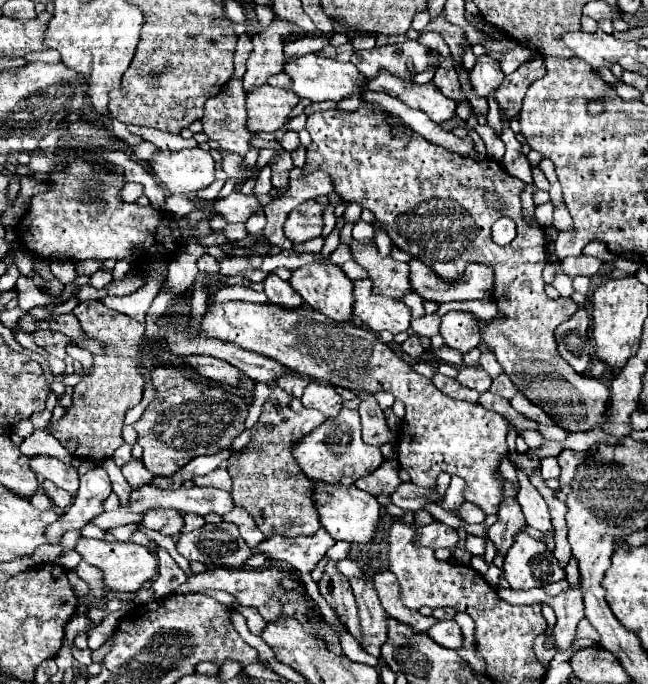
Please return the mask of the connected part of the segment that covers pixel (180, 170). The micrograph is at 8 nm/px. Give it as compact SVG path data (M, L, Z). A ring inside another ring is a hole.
M199 146L177 152L159 150L149 166L169 194L193 194L215 180L215 162Z

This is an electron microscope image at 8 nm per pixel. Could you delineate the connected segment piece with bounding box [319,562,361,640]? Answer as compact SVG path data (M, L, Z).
M329 562L325 566L325 574L319 580L319 592L327 600L327 604L335 610L339 620L345 624L347 632L359 640L361 638L361 626L359 626L359 614L357 614L357 602L353 598L353 590L345 576L341 576L335 568L335 562Z

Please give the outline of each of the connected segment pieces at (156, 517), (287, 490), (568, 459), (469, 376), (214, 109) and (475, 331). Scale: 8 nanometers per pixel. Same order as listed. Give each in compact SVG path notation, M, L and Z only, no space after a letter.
M153 508L149 512L143 514L141 526L149 528L149 530L157 530L165 536L175 536L181 530L181 514L177 514L177 510L167 510L167 508Z
M271 384L271 390L263 414L259 416L257 434L251 438L243 454L229 458L227 470L233 476L233 502L249 510L265 538L269 538L271 532L289 538L301 534L309 536L321 528L321 520L317 518L317 506L313 506L313 480L301 474L297 460L293 458L293 446L327 418L319 410L305 408L297 398L289 398L277 384Z
M563 448L557 456L557 462L561 466L561 486L563 484L569 484L573 478L575 478L575 468L577 464L581 464L585 460L585 454L583 452L575 452L575 450L569 450L569 448Z
M465 366L465 368L459 370L459 374L457 374L455 380L457 380L461 386L473 388L473 390L477 390L477 392L485 392L485 390L489 390L489 386L491 386L491 378L489 378L487 372L481 370L481 368L469 368L469 366Z
M229 80L219 94L215 94L213 98L209 98L209 102L205 102L205 112L203 112L203 130L211 140L217 140L219 146L231 154L239 154L245 156L249 152L249 130L245 126L245 92L241 88L241 80Z
M447 312L441 318L441 336L449 348L461 354L473 350L481 342L477 320L469 312Z

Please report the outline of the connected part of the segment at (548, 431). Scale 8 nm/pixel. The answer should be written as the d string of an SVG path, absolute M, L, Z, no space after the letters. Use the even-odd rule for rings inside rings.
M538 424L538 430L545 440L554 442L563 442L568 434L567 431L563 430L560 426L557 426L557 424L553 426Z

